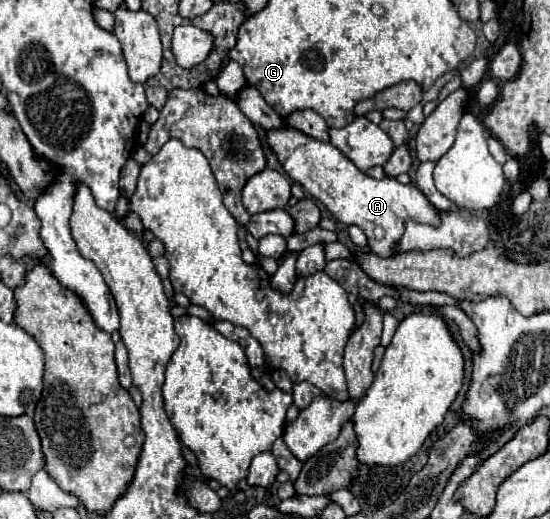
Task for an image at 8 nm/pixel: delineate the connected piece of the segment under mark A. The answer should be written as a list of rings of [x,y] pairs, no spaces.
[[[285,126],[281,132],[267,132],[267,140],[289,178],[301,184],[311,196],[321,200],[335,220],[347,226],[359,226],[369,240],[371,252],[377,256],[393,254],[393,244],[401,238],[405,220],[437,224],[437,212],[429,208],[429,200],[425,200],[415,184],[403,186],[397,182],[397,178],[369,178],[349,158],[341,156],[335,146],[329,142],[313,140],[295,128]]]

